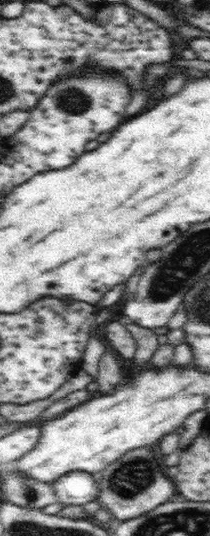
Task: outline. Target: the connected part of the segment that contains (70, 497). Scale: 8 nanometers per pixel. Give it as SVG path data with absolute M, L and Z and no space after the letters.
M86 471L66 473L53 481L58 502L66 505L83 505L100 495L99 482Z

